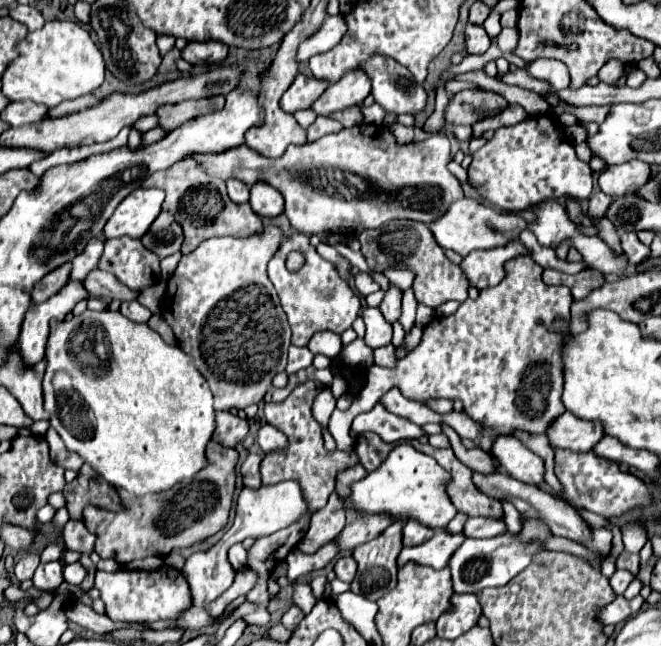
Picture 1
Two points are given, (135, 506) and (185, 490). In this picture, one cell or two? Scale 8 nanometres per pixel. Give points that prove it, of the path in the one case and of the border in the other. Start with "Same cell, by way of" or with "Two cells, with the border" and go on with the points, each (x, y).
Same cell, by way of (160, 505)

